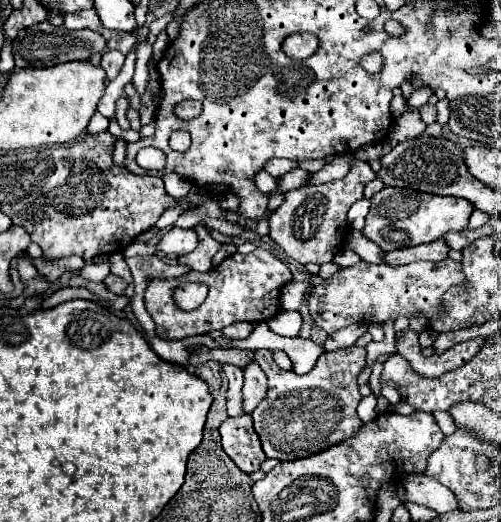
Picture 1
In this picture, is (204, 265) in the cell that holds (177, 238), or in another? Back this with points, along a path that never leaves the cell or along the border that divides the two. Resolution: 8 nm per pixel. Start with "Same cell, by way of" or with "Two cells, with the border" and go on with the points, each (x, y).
Two cells, with the border (179, 257), (186, 256), (187, 254), (194, 252), (195, 248), (197, 248), (199, 243), (199, 237), (193, 229)

